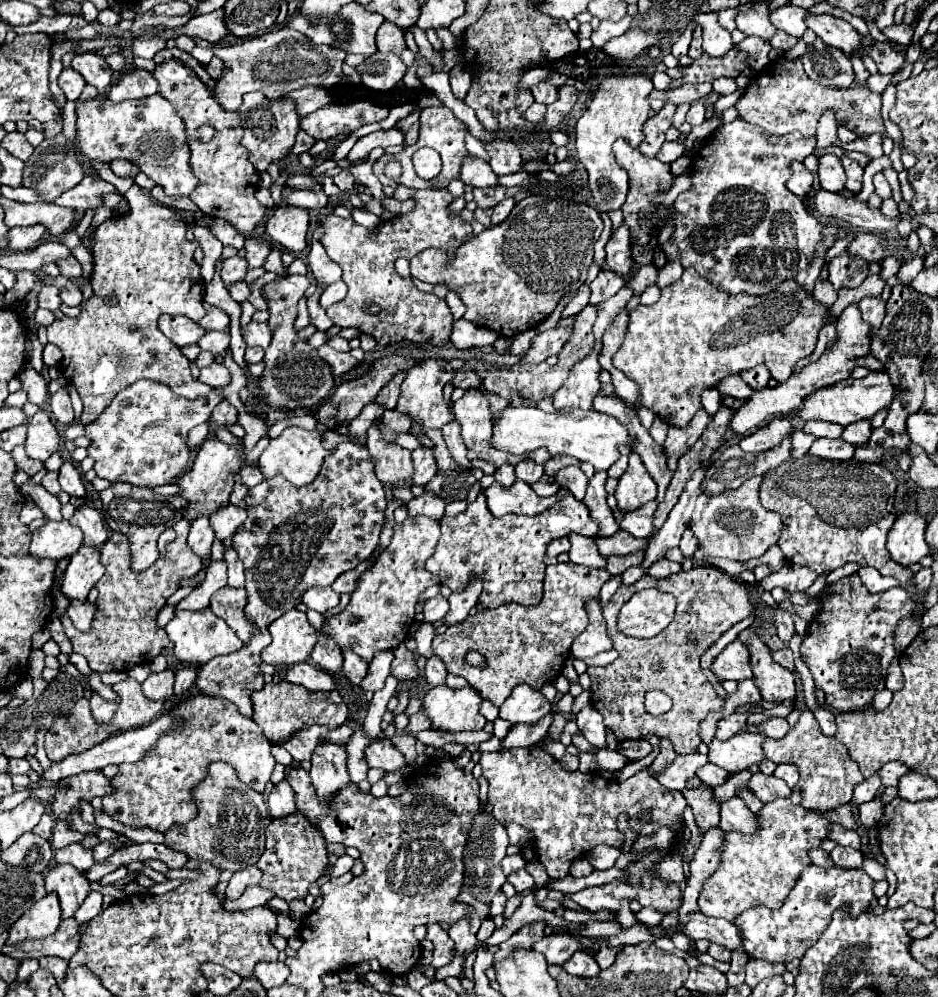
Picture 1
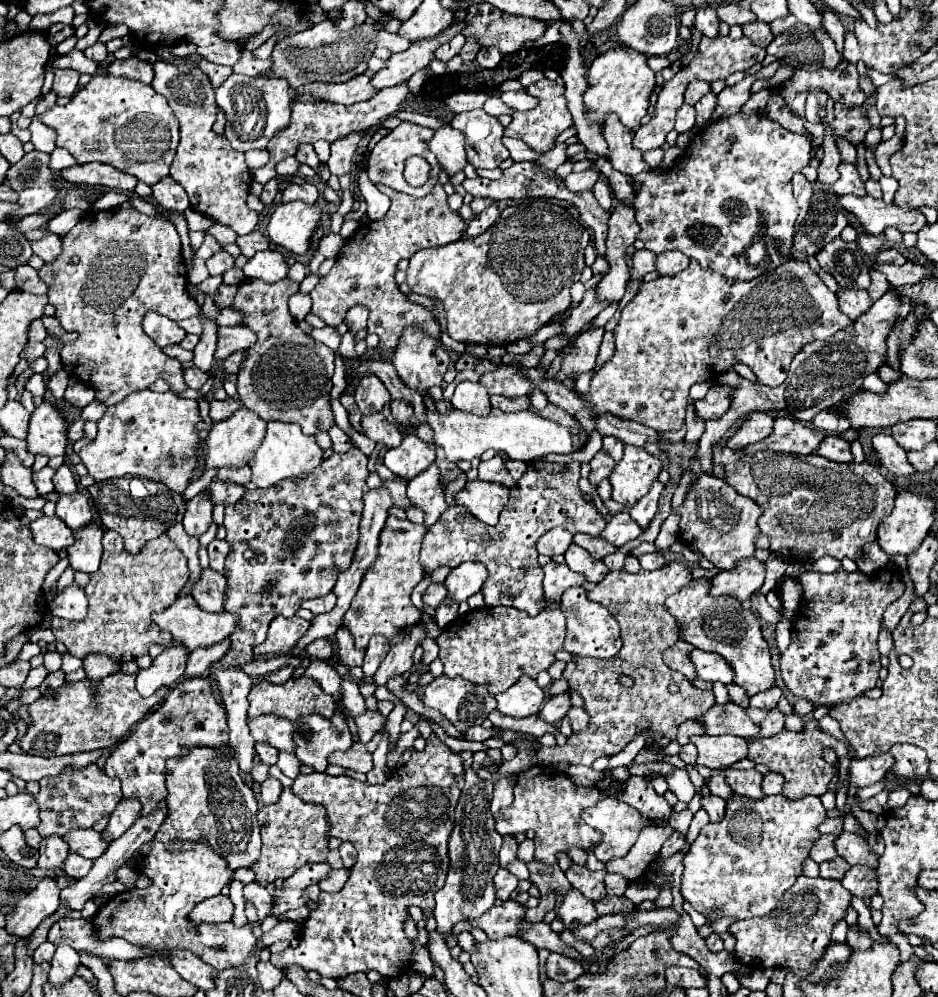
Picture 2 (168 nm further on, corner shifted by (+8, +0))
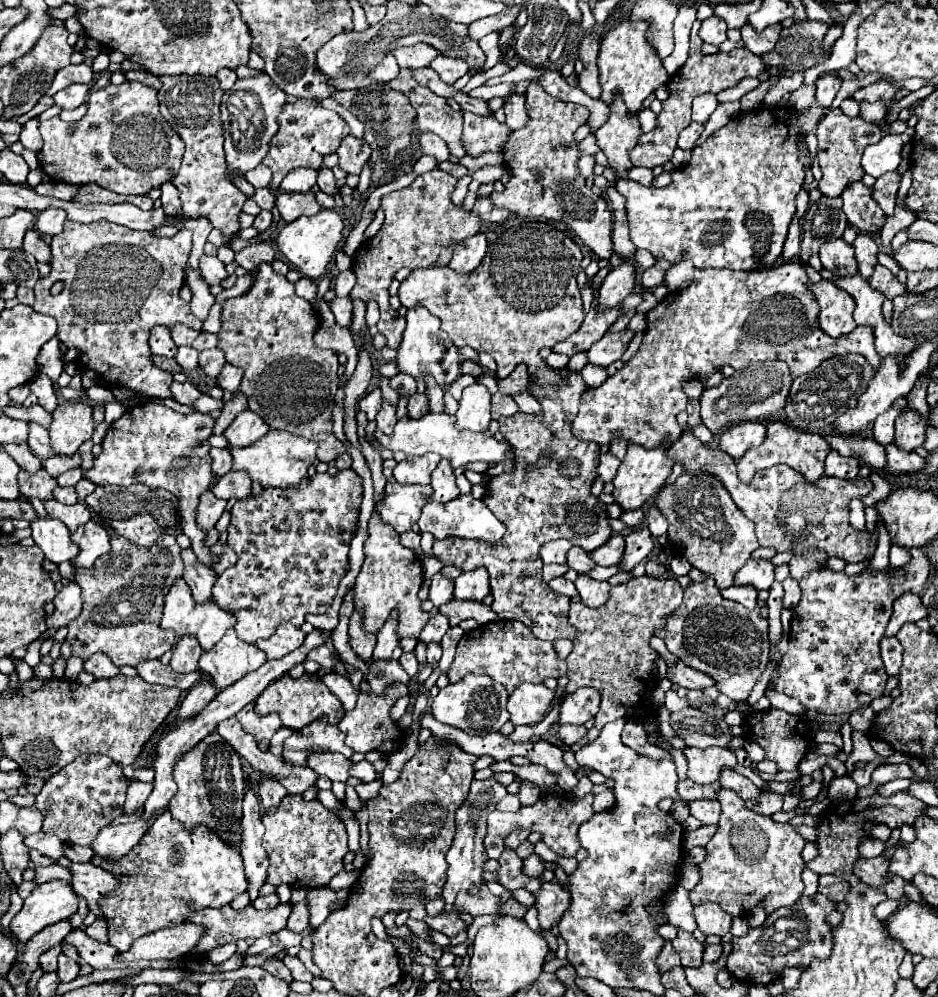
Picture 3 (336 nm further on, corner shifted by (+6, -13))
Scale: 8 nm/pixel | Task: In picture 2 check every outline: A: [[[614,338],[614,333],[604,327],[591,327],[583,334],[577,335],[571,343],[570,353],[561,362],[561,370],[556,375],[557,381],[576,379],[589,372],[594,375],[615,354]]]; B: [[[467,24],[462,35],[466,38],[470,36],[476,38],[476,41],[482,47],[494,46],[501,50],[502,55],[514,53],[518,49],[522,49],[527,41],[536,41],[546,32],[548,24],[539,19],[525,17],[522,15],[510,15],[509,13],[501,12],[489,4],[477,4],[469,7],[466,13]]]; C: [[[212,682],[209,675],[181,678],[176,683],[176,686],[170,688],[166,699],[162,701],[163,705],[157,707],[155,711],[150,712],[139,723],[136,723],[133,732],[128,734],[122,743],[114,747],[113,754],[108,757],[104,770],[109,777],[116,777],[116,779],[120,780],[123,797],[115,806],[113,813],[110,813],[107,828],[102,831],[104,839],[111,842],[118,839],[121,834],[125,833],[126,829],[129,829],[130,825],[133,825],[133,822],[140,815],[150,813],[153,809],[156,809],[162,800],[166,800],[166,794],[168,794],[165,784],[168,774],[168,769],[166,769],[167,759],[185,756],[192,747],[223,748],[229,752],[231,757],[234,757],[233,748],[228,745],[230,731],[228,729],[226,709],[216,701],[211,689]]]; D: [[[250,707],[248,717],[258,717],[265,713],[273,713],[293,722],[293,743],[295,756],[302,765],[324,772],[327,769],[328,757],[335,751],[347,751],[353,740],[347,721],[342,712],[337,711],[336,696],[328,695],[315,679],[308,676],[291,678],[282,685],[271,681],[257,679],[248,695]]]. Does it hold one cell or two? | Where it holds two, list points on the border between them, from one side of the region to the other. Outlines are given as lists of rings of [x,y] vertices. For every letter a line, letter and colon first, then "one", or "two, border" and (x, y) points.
A: two, border (606, 330), (602, 335), (591, 372)
B: one
C: two, border (123, 796), (137, 797), (140, 800), (141, 814)
D: two, border (337, 711), (330, 717), (311, 713), (299, 716), (292, 721)

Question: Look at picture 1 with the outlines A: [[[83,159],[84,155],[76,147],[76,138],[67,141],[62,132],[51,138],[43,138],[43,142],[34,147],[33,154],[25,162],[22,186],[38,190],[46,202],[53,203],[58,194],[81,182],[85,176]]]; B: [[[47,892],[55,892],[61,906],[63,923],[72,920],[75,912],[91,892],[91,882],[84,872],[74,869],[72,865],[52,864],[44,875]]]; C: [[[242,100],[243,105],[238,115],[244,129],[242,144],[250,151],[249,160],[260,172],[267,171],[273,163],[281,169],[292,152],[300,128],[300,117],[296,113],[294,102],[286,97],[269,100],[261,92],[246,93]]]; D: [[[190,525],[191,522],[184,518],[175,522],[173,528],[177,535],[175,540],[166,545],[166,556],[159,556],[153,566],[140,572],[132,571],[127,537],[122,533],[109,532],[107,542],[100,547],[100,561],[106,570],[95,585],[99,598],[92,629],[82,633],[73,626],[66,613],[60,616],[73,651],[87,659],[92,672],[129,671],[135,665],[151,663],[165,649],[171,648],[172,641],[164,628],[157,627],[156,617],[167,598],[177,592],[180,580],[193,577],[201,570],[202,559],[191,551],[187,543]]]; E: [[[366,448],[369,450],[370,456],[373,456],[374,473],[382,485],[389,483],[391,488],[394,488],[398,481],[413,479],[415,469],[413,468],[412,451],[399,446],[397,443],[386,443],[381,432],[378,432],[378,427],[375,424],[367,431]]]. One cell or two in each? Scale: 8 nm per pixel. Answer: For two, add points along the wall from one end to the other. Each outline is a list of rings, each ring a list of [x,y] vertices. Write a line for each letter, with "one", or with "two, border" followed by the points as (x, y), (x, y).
A: one
B: one
C: one
D: one
E: one

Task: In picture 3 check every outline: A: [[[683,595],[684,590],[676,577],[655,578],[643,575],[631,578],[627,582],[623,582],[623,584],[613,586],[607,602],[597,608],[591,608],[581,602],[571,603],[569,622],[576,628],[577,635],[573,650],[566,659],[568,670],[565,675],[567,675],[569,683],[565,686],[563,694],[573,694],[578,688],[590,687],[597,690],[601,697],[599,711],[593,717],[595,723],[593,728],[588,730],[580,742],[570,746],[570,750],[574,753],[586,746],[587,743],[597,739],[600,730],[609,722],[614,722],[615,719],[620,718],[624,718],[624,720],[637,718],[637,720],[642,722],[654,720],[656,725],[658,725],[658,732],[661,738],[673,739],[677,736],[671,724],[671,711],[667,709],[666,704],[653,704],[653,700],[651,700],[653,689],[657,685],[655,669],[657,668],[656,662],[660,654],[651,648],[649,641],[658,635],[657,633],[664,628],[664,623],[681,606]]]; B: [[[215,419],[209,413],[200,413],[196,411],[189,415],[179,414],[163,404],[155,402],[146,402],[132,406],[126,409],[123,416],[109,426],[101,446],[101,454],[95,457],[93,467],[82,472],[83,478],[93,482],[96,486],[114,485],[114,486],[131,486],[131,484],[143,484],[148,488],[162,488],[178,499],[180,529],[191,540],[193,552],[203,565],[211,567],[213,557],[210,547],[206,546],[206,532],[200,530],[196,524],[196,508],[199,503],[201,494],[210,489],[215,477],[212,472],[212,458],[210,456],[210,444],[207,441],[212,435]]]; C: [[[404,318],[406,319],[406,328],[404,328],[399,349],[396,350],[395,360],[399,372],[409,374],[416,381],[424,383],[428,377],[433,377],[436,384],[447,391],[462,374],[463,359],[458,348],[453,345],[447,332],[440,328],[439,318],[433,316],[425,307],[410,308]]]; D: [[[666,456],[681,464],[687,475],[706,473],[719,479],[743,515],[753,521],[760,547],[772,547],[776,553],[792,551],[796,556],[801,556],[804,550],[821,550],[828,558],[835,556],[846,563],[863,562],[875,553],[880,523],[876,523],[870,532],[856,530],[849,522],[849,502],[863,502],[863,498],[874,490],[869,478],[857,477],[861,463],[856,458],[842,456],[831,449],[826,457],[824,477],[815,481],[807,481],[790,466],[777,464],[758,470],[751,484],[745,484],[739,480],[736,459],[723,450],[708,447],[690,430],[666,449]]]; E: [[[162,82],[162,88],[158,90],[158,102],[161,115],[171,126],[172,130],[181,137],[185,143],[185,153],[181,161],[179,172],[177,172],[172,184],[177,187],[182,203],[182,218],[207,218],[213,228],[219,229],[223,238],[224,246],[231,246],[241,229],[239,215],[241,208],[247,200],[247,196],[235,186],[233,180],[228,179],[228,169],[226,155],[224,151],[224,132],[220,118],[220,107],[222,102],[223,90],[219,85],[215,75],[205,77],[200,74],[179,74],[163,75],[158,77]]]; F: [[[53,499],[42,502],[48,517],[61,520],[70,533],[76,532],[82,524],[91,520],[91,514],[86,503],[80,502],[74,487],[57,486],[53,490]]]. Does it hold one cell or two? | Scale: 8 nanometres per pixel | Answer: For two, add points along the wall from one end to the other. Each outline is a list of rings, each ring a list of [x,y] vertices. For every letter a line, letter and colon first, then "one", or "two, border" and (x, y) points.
A: one
B: one
C: one
D: two, border (824, 476), (828, 475), (843, 479), (857, 477)
E: one
F: two, border (53, 499), (68, 504), (80, 502)

